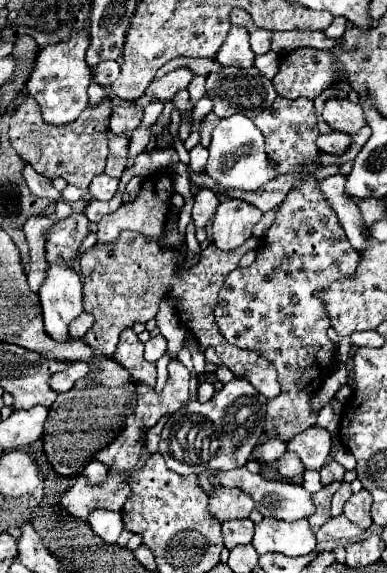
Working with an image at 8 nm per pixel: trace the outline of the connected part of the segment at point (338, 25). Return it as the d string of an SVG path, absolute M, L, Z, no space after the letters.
M334 17L334 21L330 23L330 27L324 31L328 37L332 37L332 39L340 39L342 35L344 35L344 31L346 31L346 19L340 19L340 17Z

